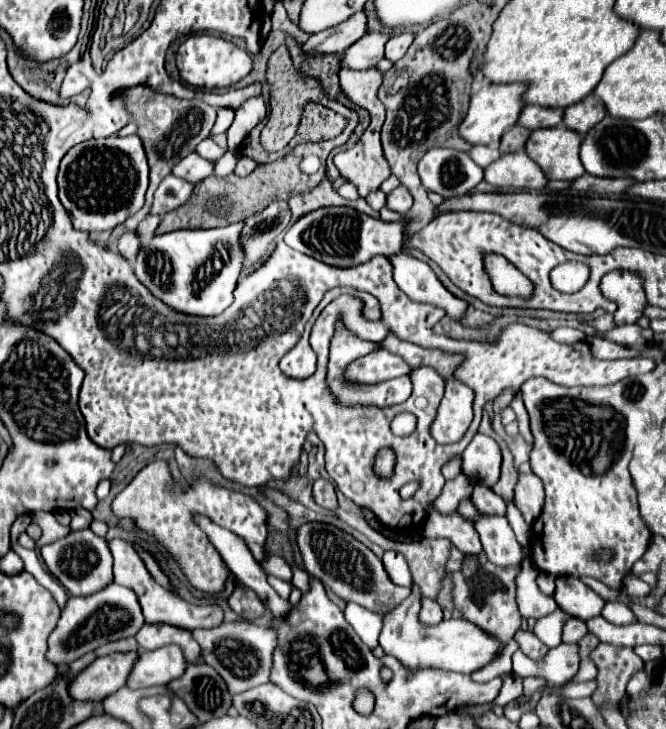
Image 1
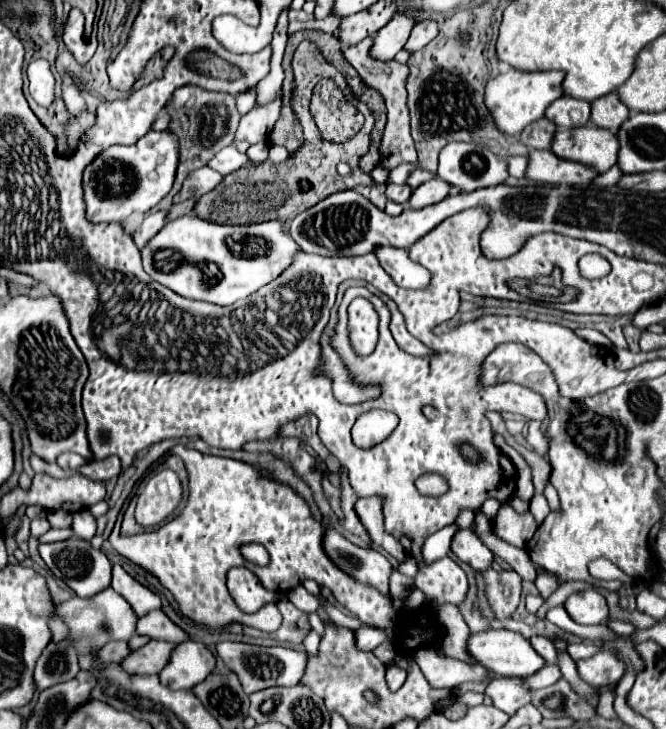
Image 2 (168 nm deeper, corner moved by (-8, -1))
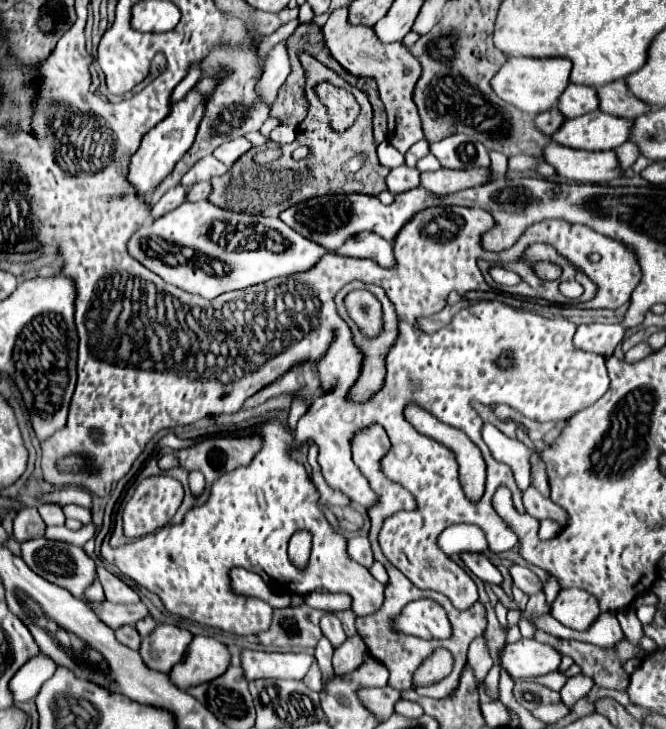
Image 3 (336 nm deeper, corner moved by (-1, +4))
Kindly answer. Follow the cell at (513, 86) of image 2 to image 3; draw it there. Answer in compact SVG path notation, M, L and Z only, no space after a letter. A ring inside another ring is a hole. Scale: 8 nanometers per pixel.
M508 58L504 66L496 72L490 86L498 98L524 110L528 114L540 114L558 104L560 94L568 86L572 64L566 58Z

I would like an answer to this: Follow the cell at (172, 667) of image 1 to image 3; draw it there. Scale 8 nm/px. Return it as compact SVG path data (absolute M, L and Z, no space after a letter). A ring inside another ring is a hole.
M194 636L192 642L188 644L188 650L184 652L184 658L168 672L168 676L172 678L172 682L178 688L188 690L190 686L198 686L198 684L218 678L220 674L224 674L228 664L230 664L230 654L222 642L218 642L216 638L210 638L210 636Z

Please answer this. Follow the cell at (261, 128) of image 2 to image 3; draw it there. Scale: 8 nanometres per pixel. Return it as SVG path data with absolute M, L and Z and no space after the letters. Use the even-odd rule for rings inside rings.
M280 42L278 46L272 48L270 56L266 58L266 70L260 82L256 84L256 96L260 98L260 102L272 108L272 104L276 102L276 94L288 74L290 74L290 62L286 54L286 42Z

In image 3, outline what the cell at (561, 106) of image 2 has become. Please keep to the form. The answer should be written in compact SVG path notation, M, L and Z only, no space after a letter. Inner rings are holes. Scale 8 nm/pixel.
M570 84L558 100L558 110L564 114L564 118L578 118L588 112L594 112L596 108L598 108L598 96L596 90L590 86Z

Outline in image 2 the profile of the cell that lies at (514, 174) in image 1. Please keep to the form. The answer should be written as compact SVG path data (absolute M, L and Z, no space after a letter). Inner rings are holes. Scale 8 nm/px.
M533 149L529 155L527 179L549 183L549 185L589 185L599 175L589 165L567 161L557 157L555 153Z

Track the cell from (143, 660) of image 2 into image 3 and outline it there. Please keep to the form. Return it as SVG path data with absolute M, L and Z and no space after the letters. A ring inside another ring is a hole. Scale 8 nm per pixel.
M158 624L152 634L142 638L140 656L148 668L168 672L184 654L192 634L172 624Z

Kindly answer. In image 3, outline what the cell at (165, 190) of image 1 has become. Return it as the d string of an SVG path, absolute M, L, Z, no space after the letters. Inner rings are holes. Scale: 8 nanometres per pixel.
M206 156L206 158L202 158L200 162L196 162L184 176L182 176L182 186L184 188L190 188L192 184L196 184L196 182L202 182L202 180L210 180L210 178L214 178L214 176L222 176L224 172L226 172L228 168L222 164L222 162L218 162L214 156Z

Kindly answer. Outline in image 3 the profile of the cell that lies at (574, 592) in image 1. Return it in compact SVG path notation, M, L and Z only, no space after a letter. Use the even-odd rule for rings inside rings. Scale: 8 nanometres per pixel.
M580 588L560 590L556 602L552 604L552 616L574 630L586 630L598 614L598 600Z

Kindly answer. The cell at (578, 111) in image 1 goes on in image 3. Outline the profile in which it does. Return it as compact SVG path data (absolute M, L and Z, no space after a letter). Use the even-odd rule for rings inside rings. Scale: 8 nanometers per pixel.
M616 80L606 86L600 86L598 94L600 94L600 110L618 118L634 120L638 114L644 114L650 110L646 102L634 98L628 92L624 80Z

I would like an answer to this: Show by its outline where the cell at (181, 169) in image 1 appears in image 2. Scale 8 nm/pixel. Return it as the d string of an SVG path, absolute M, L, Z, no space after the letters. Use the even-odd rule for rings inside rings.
M229 145L229 147L225 147L223 151L219 151L219 153L211 159L209 167L215 167L215 171L219 171L221 175L229 175L229 173L241 169L247 161L249 161L249 159L247 159L247 153L239 153L233 145Z

